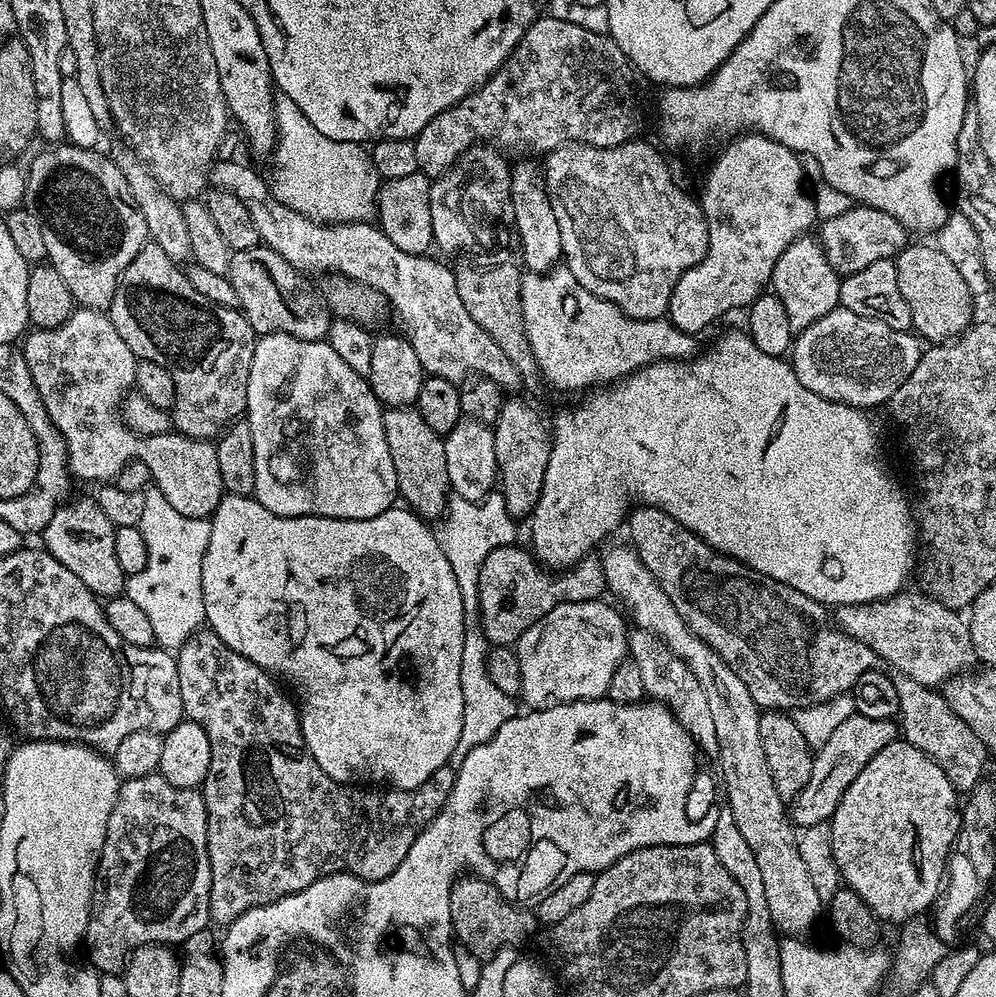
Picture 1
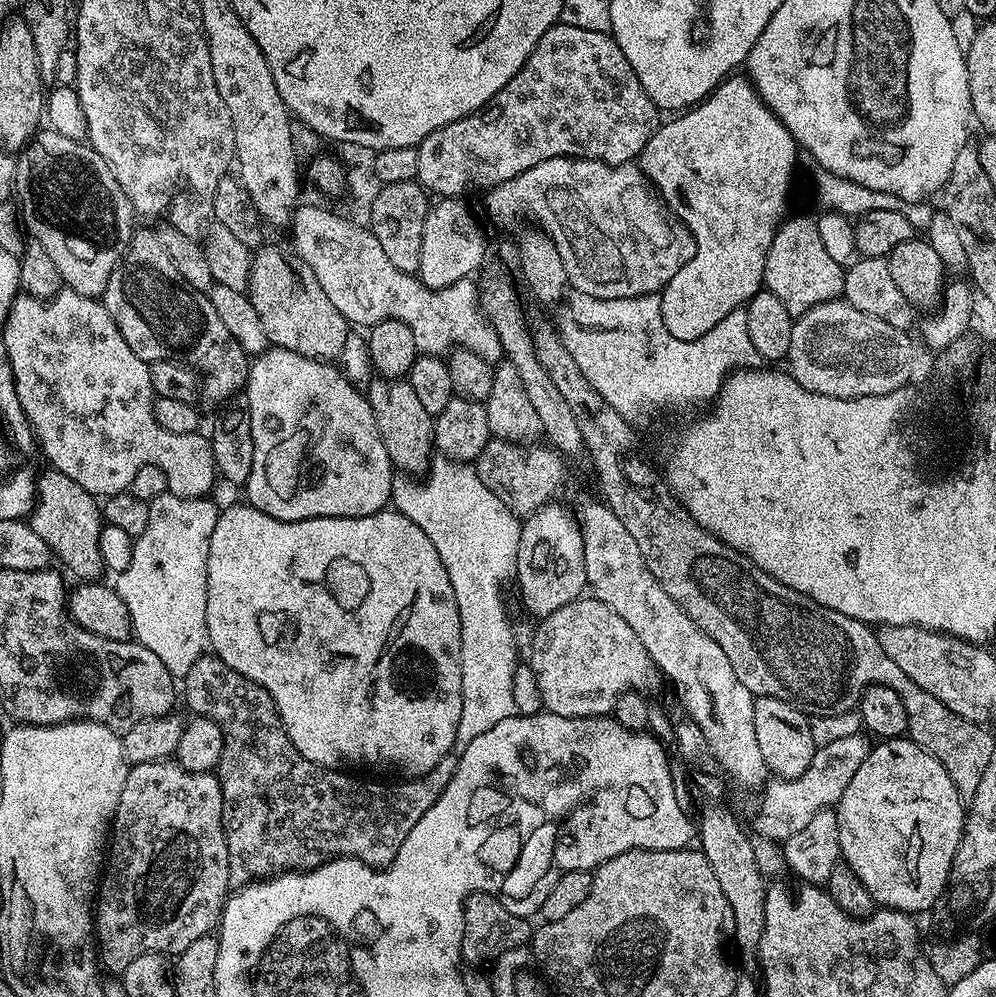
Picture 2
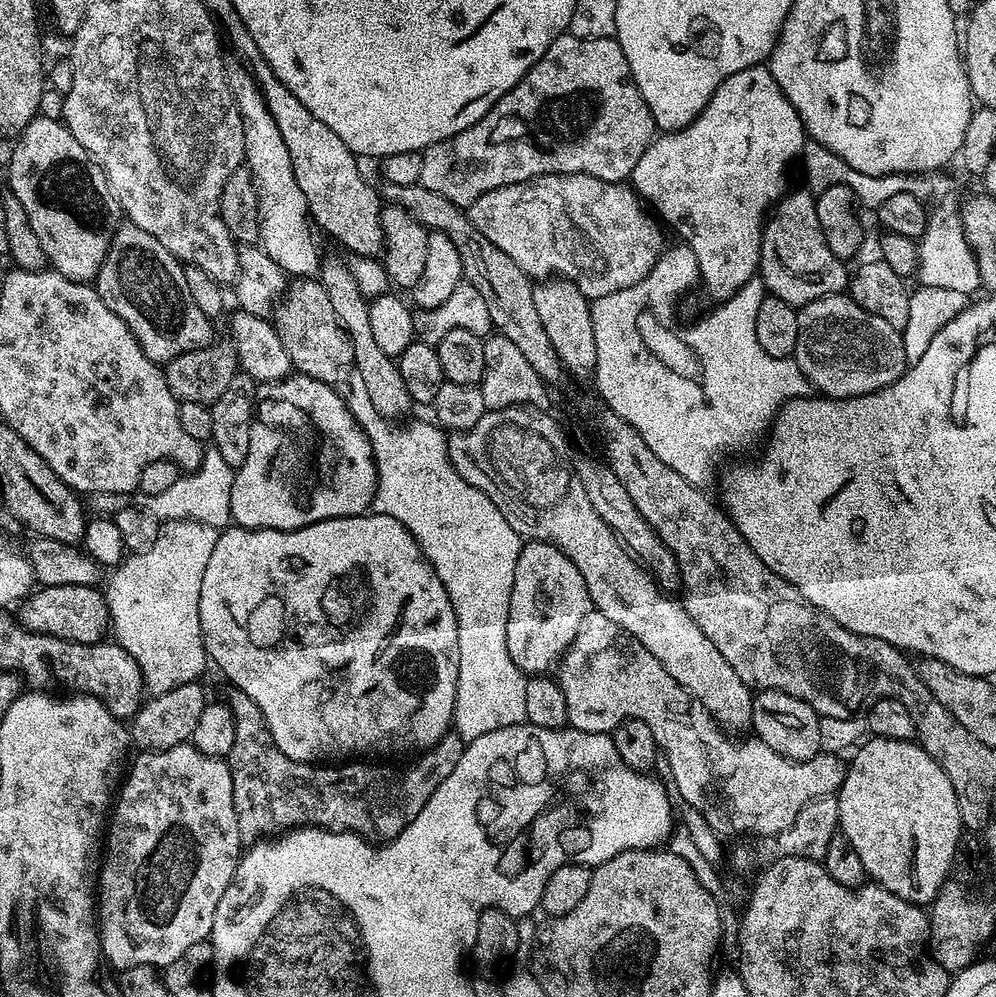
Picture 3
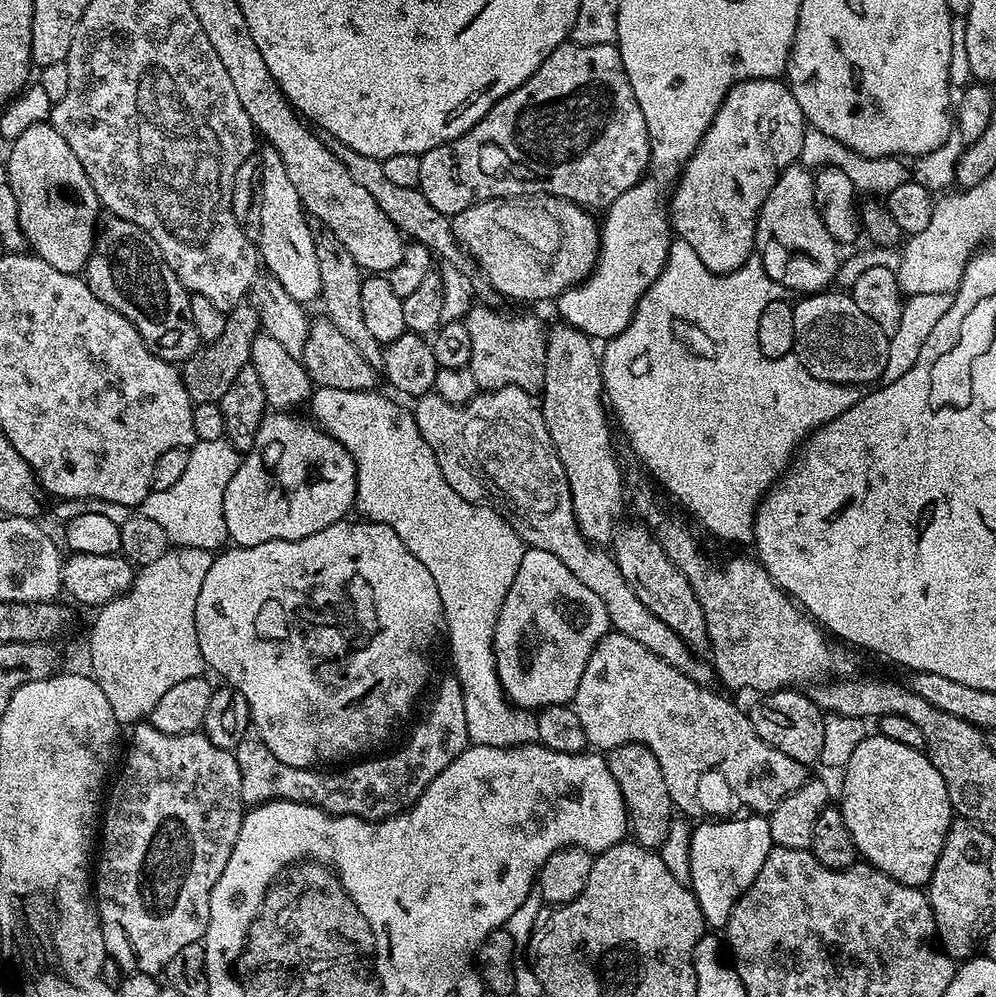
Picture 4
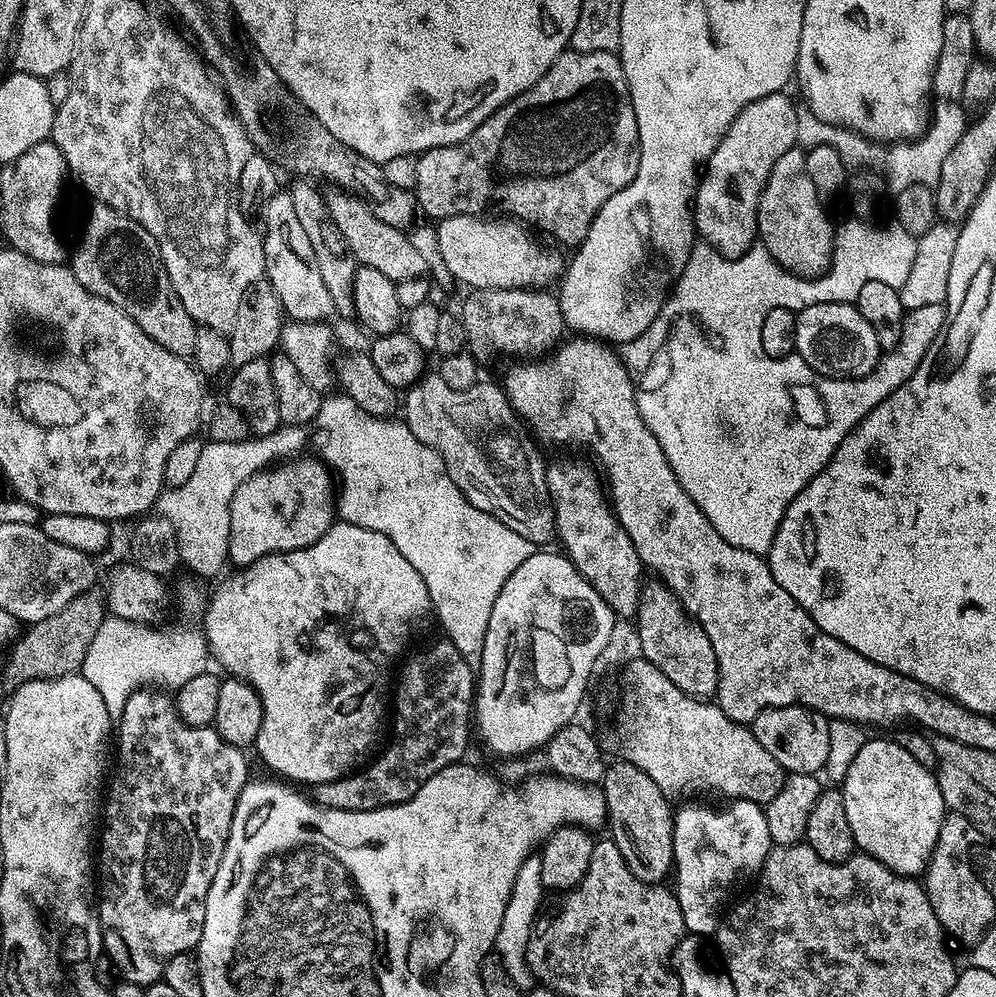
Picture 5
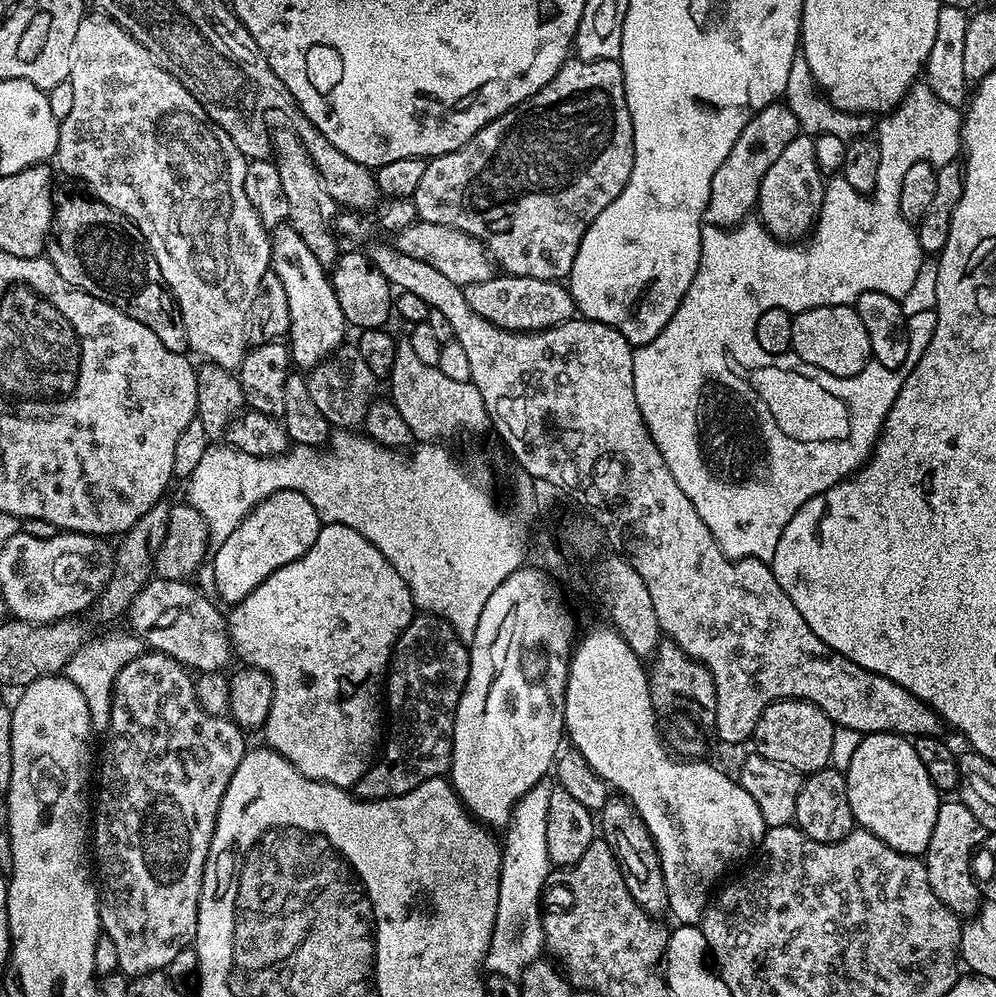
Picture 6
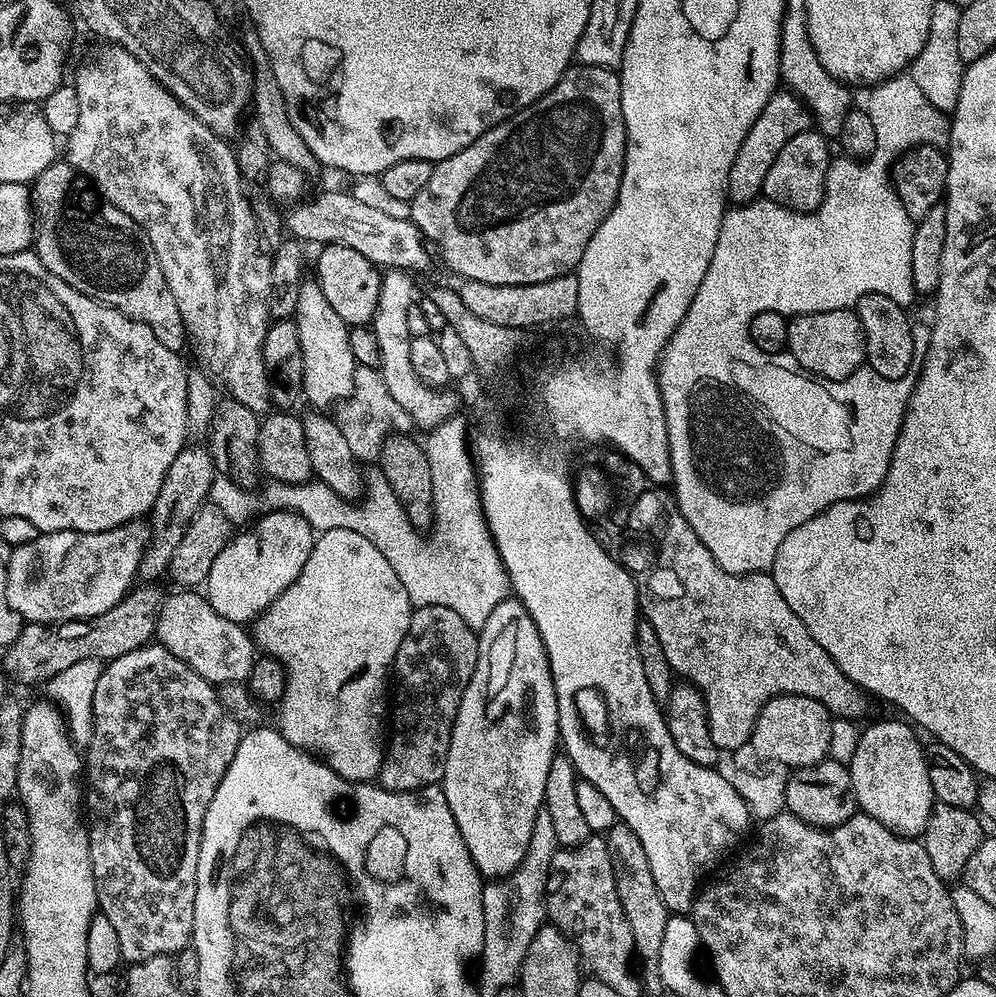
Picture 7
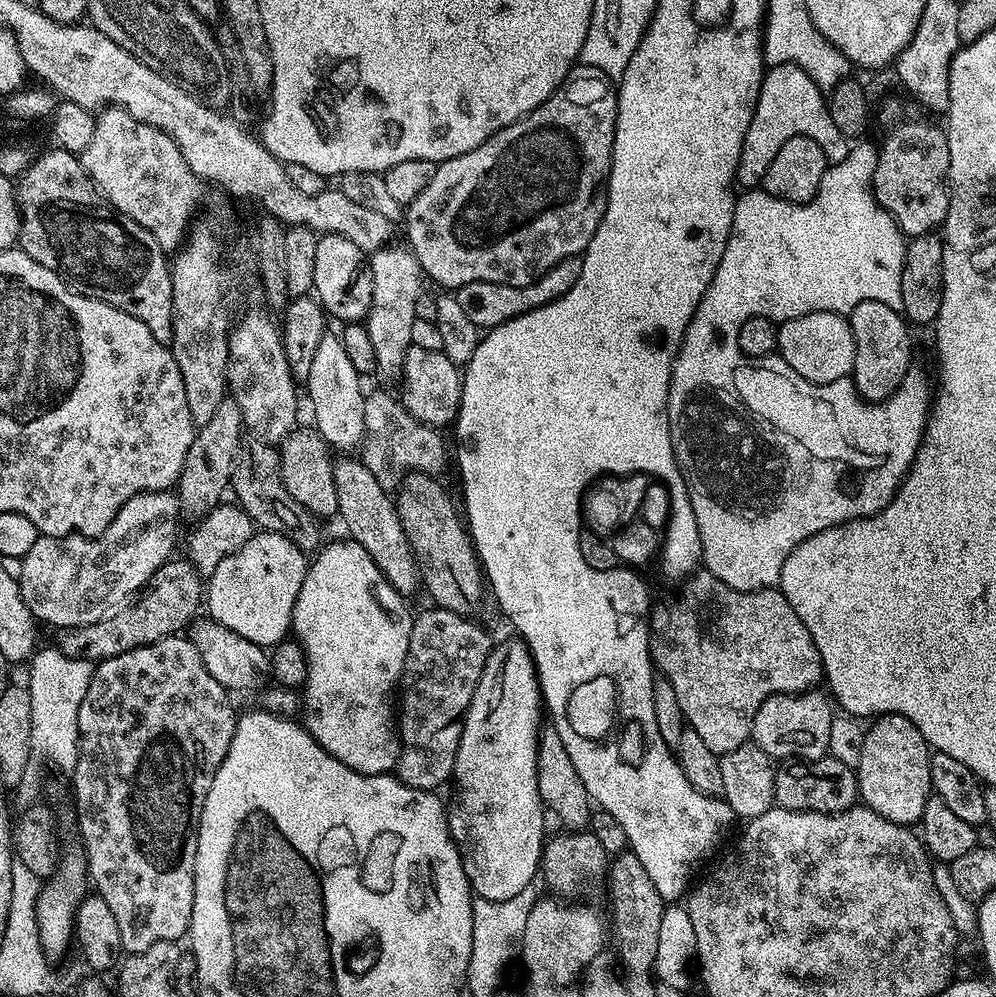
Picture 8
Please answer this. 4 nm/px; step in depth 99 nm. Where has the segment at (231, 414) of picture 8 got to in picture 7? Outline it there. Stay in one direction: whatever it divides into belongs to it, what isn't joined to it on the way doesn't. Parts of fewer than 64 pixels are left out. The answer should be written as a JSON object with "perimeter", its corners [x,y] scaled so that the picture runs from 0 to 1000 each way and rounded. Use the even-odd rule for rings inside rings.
{"perimeter":[[[201,443],[190,444],[179,455],[179,459],[175,459],[171,471],[167,471],[163,491],[159,491],[159,499],[151,515],[149,550],[145,553],[139,575],[142,583],[157,584],[164,574],[166,577],[172,571],[175,552],[179,552],[179,544],[183,544],[183,536],[187,536],[191,524],[200,516],[202,510],[206,509],[210,501],[219,470],[205,447]]]}

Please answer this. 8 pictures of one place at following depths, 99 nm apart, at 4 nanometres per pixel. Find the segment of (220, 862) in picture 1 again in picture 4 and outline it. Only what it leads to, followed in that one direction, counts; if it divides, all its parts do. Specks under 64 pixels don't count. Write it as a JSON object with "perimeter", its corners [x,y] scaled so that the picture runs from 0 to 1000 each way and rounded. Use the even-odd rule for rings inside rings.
{"perimeter":[[[454,676],[440,682],[432,690],[435,702],[430,706],[430,715],[413,727],[414,739],[399,754],[362,761],[349,768],[354,770],[346,774],[287,768],[287,764],[279,764],[279,760],[271,756],[267,744],[260,737],[250,737],[235,751],[243,776],[241,801],[249,808],[267,806],[270,802],[294,802],[300,806],[314,806],[333,818],[358,818],[364,822],[388,822],[413,810],[428,788],[432,788],[448,768],[458,763],[460,756],[472,749],[464,688]]]}

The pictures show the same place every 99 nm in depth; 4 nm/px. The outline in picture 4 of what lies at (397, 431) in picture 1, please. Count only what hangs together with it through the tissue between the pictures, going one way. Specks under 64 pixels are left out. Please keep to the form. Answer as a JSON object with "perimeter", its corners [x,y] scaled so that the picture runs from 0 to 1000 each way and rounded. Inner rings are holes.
{"perimeter":[[[310,220],[309,226],[311,235],[315,239],[315,255],[319,255],[319,279],[321,280],[319,301],[320,304],[325,304],[324,316],[332,321],[335,327],[339,327],[339,331],[343,331],[343,336],[348,341],[355,343],[355,347],[359,347],[367,363],[371,363],[379,371],[385,370],[386,349],[380,343],[380,339],[371,335],[363,315],[363,283],[366,274],[359,267],[359,263],[355,263],[351,251],[347,251],[347,247],[343,247],[343,243],[335,239],[335,235],[329,228],[314,220]]]}

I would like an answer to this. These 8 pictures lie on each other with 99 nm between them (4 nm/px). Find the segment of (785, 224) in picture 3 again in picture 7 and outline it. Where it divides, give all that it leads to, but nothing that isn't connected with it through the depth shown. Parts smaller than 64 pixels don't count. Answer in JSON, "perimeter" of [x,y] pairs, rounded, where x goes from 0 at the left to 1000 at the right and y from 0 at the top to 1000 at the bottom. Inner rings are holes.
{"perimeter":[[[822,130],[797,134],[797,138],[785,146],[781,158],[777,158],[777,166],[773,166],[767,180],[766,196],[795,213],[819,212],[819,208],[827,201],[827,180],[833,163],[831,144],[832,137]]]}

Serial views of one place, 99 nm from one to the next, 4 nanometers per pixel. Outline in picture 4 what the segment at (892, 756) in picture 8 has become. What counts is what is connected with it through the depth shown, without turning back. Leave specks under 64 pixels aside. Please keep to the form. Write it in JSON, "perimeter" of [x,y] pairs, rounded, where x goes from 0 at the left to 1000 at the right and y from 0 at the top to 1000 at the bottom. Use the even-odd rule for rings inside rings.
{"perimeter":[[[871,736],[868,741],[857,751],[850,769],[846,771],[847,777],[847,795],[843,798],[841,809],[847,818],[849,828],[853,832],[853,837],[859,846],[859,854],[870,866],[876,870],[886,873],[894,881],[898,881],[902,885],[906,885],[915,891],[927,892],[932,886],[932,882],[938,877],[938,869],[944,860],[944,854],[948,848],[948,838],[952,835],[953,828],[956,827],[958,815],[956,805],[952,799],[950,792],[950,784],[946,780],[946,776],[942,776],[942,772],[932,762],[931,757],[923,750],[915,750],[914,748],[906,748],[906,744],[898,744],[898,740],[890,740],[883,736]]]}

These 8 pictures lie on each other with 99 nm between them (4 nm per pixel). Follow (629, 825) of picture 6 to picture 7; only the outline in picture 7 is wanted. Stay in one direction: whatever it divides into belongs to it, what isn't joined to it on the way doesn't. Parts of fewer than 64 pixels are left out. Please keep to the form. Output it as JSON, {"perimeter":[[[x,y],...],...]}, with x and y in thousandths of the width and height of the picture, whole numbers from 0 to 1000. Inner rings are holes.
{"perimeter":[[[619,825],[608,837],[610,851],[614,854],[614,867],[618,870],[618,892],[624,905],[624,913],[629,917],[629,925],[633,925],[633,937],[637,939],[637,959],[647,970],[648,980],[660,978],[661,957],[665,953],[665,941],[669,938],[669,925],[673,918],[670,909],[665,905],[665,897],[661,897],[661,889],[657,889],[657,877],[653,877],[653,865],[649,861],[649,853],[645,853],[645,845],[641,845],[641,837],[633,832],[633,828]]]}

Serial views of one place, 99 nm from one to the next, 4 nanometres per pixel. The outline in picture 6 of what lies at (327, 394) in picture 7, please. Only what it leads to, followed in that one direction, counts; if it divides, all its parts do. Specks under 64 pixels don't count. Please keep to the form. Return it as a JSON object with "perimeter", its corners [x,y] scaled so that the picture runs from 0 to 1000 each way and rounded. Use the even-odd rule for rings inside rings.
{"perimeter":[[[280,225],[272,234],[273,264],[272,272],[283,279],[283,288],[287,291],[287,304],[291,307],[291,327],[288,340],[291,342],[293,363],[298,370],[312,371],[318,365],[324,365],[346,344],[345,329],[347,322],[343,315],[343,307],[339,307],[339,299],[333,290],[330,274],[311,255],[307,243],[299,239],[292,225]]]}

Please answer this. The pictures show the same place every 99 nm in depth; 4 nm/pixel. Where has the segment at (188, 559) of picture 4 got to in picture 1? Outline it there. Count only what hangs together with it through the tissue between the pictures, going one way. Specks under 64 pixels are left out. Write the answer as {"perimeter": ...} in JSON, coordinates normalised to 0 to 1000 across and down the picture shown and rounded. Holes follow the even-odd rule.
{"perimeter":[[[153,487],[145,493],[147,508],[143,512],[143,520],[139,527],[143,540],[147,544],[147,566],[139,575],[130,577],[127,582],[127,596],[151,620],[151,628],[155,631],[157,646],[165,652],[179,652],[206,625],[205,601],[203,600],[203,560],[207,560],[207,548],[211,548],[212,521],[189,520],[187,516],[179,516],[171,504],[167,504],[167,495]]]}

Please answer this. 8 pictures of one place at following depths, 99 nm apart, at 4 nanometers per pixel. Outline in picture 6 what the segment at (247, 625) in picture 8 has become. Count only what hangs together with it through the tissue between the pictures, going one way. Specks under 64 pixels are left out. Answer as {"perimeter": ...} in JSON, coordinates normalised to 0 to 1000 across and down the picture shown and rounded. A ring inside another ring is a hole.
{"perimeter":[[[283,491],[279,495],[271,495],[271,499],[267,499],[258,510],[251,512],[251,516],[243,520],[239,532],[235,532],[235,536],[231,536],[231,540],[227,540],[227,544],[223,544],[216,551],[217,559],[215,554],[211,570],[213,566],[213,582],[217,585],[218,596],[229,608],[243,604],[243,600],[247,600],[251,592],[255,592],[267,579],[275,576],[275,572],[303,560],[303,556],[307,556],[311,548],[315,548],[322,529],[319,512],[311,508],[311,499],[307,499],[307,495],[295,491]]]}

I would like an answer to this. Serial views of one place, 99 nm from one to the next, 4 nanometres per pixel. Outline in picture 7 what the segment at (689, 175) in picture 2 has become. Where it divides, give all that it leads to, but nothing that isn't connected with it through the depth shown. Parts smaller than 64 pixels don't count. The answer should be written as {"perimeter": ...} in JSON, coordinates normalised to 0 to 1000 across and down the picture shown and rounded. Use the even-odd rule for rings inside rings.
{"perimeter":[[[780,90],[769,102],[761,122],[749,134],[749,142],[745,142],[745,150],[741,150],[741,158],[737,158],[737,166],[733,166],[731,176],[731,200],[736,206],[751,205],[766,194],[767,180],[777,166],[777,158],[781,158],[785,146],[797,138],[797,134],[805,134],[816,127],[817,121],[807,101],[794,90]]]}

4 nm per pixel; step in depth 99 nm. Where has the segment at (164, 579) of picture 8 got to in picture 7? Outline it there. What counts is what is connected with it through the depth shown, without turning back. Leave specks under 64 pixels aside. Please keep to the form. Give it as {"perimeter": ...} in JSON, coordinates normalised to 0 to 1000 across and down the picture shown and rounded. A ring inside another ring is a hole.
{"perimeter":[[[157,588],[134,589],[129,597],[123,598],[113,610],[106,612],[106,616],[92,618],[89,622],[63,622],[61,626],[33,626],[25,625],[22,636],[18,638],[14,645],[3,651],[4,658],[3,673],[9,679],[14,680],[20,686],[40,686],[43,687],[50,680],[57,678],[74,664],[83,662],[99,662],[107,664],[114,660],[122,660],[122,656],[131,656],[131,652],[139,652],[150,645],[157,636],[157,621],[161,615],[163,597]]]}

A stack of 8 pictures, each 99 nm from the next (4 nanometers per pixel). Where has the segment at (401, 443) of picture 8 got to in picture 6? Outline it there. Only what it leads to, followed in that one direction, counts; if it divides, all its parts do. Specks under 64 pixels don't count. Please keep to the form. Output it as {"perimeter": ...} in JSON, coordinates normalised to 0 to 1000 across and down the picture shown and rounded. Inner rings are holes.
{"perimeter":[[[349,348],[338,349],[331,363],[318,365],[307,377],[312,401],[318,405],[319,411],[323,411],[330,426],[337,431],[360,430],[369,417],[369,408],[379,396],[379,377],[373,374],[371,367],[367,367],[360,348]]]}

